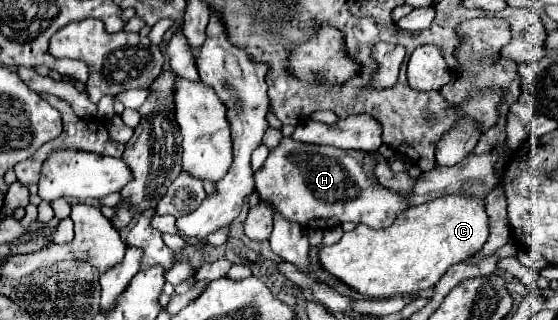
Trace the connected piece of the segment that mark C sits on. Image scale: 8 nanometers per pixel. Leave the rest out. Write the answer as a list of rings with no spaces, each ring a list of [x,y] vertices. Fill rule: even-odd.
[[[452,194],[406,208],[388,228],[374,230],[358,226],[346,232],[340,242],[318,248],[318,262],[336,280],[366,298],[392,298],[396,294],[416,294],[436,286],[452,264],[474,256],[488,240],[488,234],[484,200]]]

